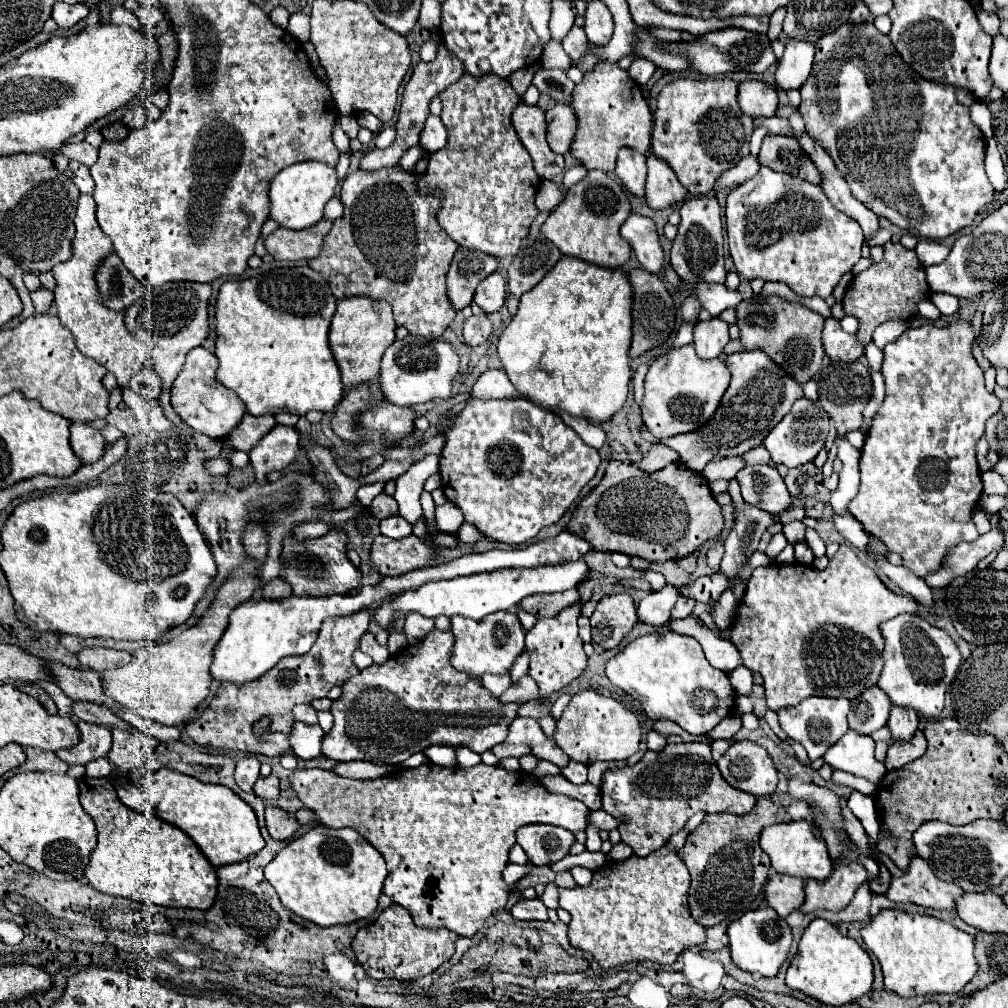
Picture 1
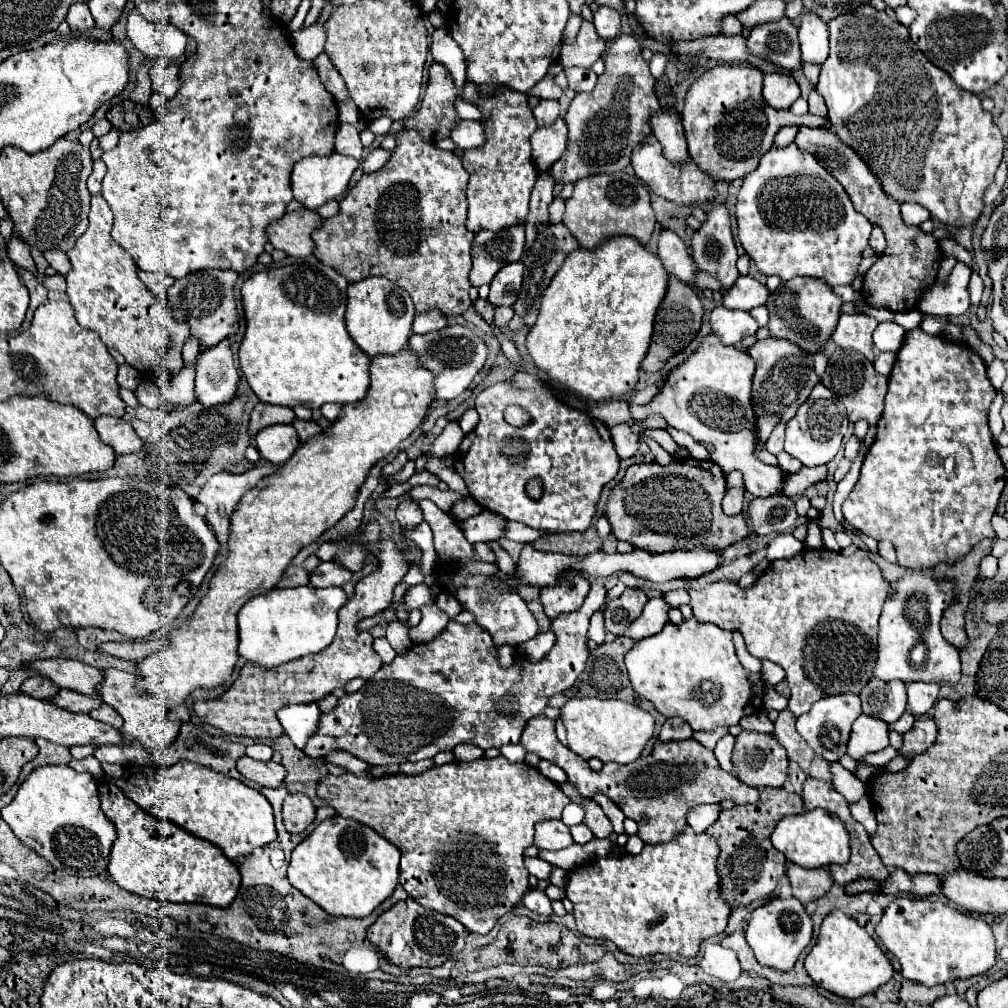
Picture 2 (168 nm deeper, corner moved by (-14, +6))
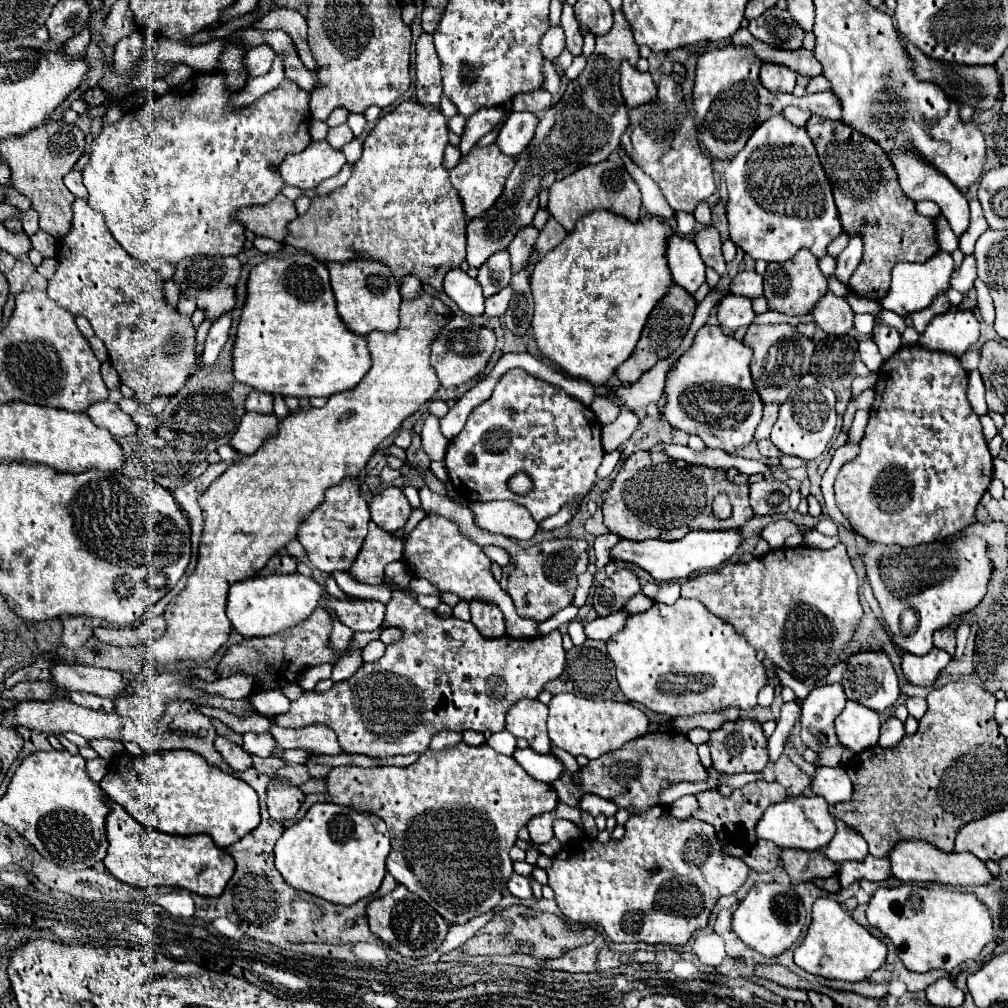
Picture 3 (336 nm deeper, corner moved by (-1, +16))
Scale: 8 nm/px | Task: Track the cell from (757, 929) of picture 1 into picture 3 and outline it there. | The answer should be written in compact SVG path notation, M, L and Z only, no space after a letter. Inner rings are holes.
M756 882L746 898L738 904L732 920L732 930L746 946L772 958L788 950L800 938L804 920L806 912L802 900L792 886L784 886L778 882Z

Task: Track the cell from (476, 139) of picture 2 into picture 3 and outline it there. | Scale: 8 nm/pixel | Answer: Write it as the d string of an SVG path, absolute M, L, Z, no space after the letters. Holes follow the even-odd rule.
M482 108L476 114L472 114L468 118L466 132L464 132L462 142L460 142L460 154L462 154L462 158L468 156L468 152L472 150L472 146L474 146L474 142L478 138L482 138L484 134L492 132L506 118L508 118L508 110L504 110L504 108Z

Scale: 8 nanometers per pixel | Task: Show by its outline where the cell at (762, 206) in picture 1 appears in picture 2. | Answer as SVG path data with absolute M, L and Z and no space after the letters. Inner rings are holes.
M789 144L787 148L771 148L763 154L759 166L743 178L737 198L737 224L741 246L761 274L779 276L783 282L797 276L821 278L831 288L853 282L873 230L873 224L853 208L843 186L811 154L801 152L795 144Z

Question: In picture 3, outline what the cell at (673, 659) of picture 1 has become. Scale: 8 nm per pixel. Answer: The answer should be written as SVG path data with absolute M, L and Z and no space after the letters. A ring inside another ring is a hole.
M678 598L674 604L654 602L646 612L628 616L626 628L616 632L608 642L608 654L616 666L616 678L624 696L644 704L652 712L668 716L694 716L708 710L738 706L740 710L756 708L758 692L768 684L766 670L756 658L756 650L736 628L714 616L694 598Z

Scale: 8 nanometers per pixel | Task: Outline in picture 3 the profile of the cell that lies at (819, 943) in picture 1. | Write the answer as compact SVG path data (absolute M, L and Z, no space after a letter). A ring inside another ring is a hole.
M818 898L812 908L812 922L804 942L794 950L794 962L816 976L858 982L870 978L886 960L886 944L860 926L848 910L830 898Z

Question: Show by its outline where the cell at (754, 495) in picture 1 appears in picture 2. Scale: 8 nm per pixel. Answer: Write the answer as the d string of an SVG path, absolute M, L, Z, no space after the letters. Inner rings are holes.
M707 334L703 338L703 342L699 344L699 348L667 374L665 384L659 388L659 392L653 396L651 402L647 402L643 406L631 404L631 416L635 420L643 420L649 414L663 416L669 426L691 434L697 442L713 444L715 452L711 454L711 460L715 464L719 464L725 474L731 470L741 470L747 492L751 492L757 498L779 496L779 494L783 494L783 486L785 486L783 470L779 466L767 466L753 456L753 450L755 450L755 418L753 418L753 410L751 410L753 372L755 372L755 362L749 358L749 354L745 350L739 350L735 346L723 346L715 334Z

